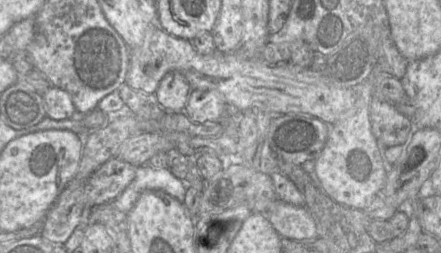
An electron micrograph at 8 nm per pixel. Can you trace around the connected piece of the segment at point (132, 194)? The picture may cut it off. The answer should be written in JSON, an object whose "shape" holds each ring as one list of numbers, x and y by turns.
{"shape":[[148,164,137,167,134,179,111,203,120,211,128,213,139,196,146,190,161,190,180,202,185,198,185,186,167,168,154,168]]}

